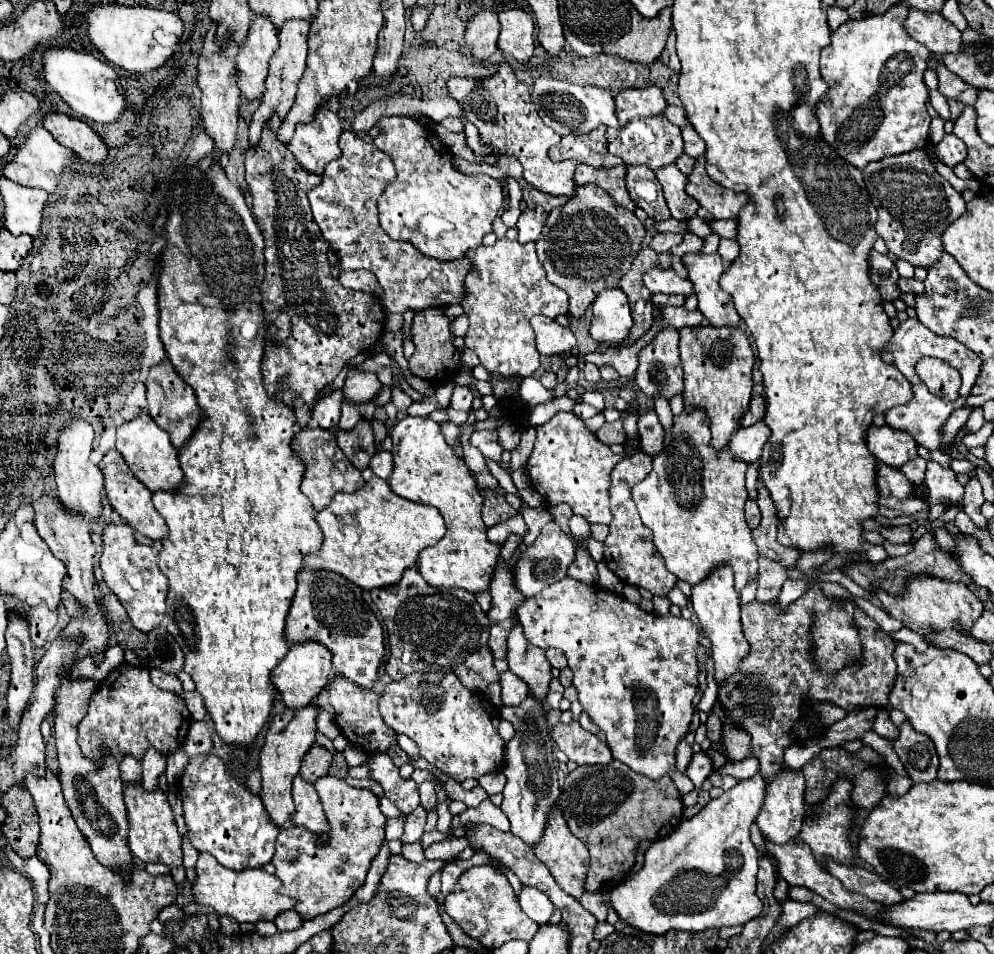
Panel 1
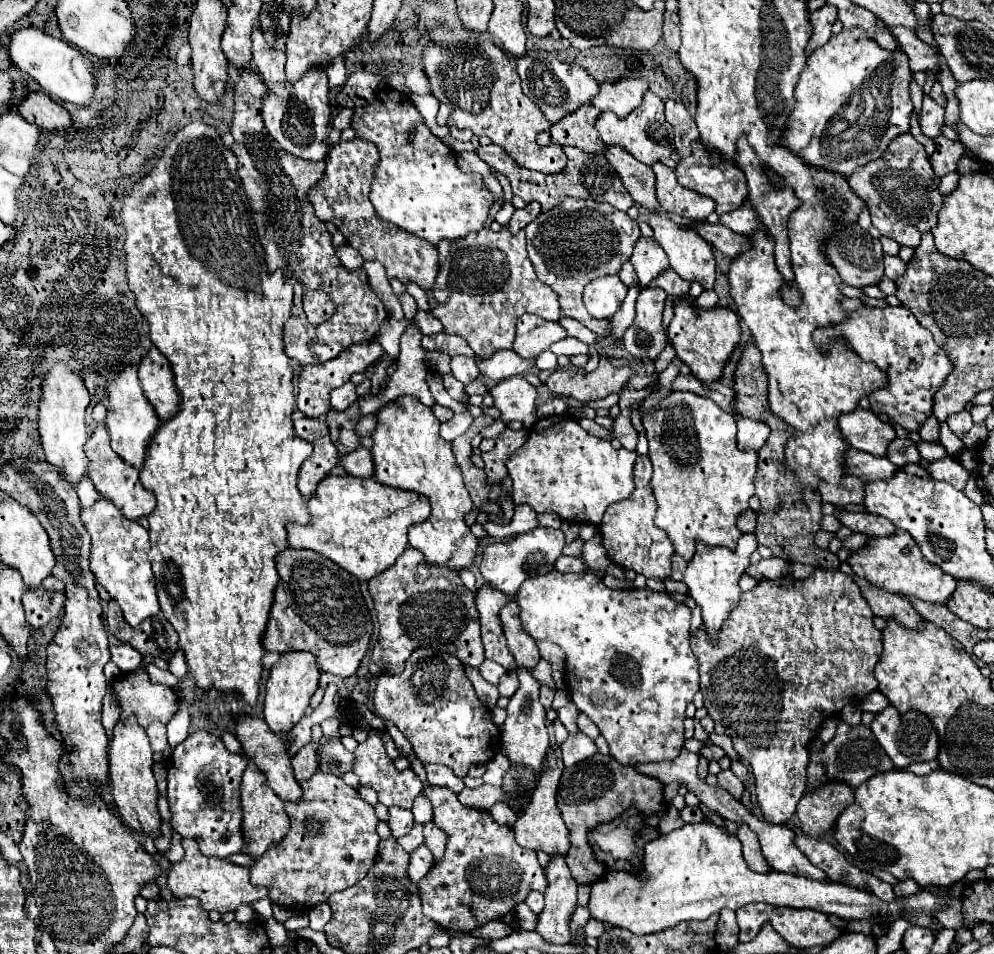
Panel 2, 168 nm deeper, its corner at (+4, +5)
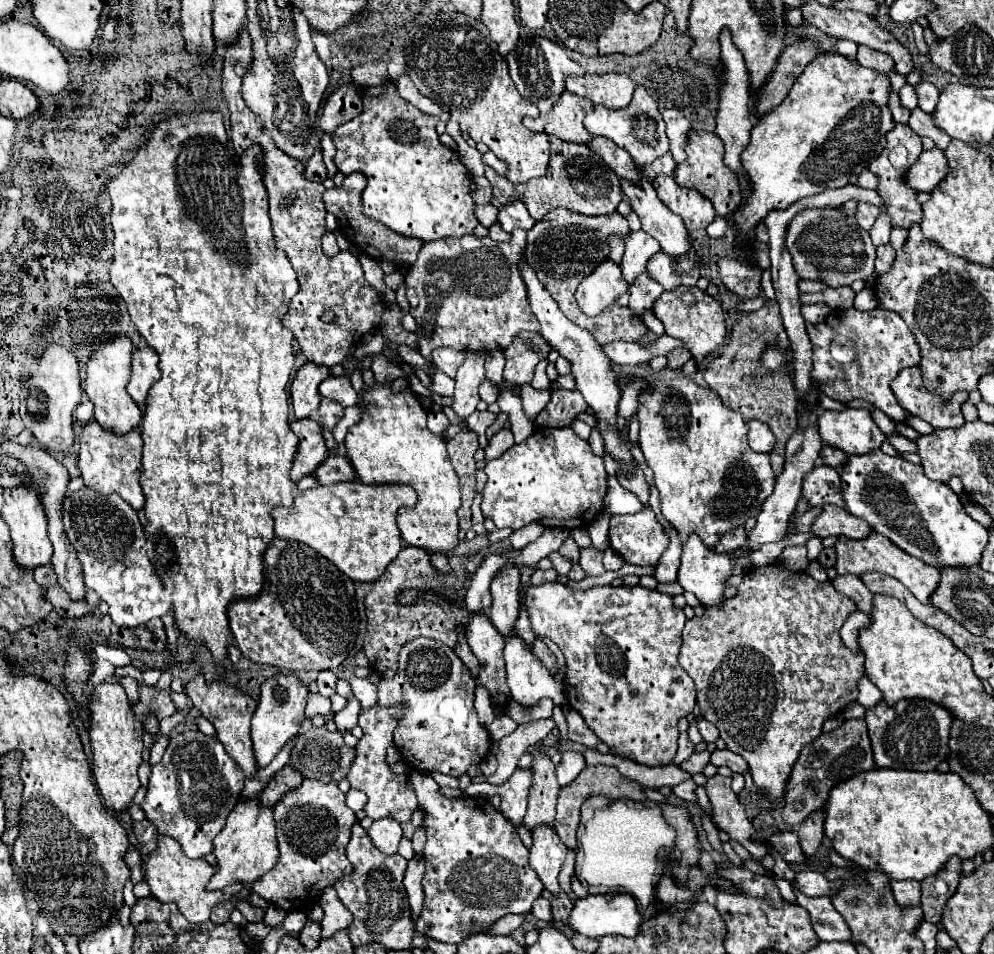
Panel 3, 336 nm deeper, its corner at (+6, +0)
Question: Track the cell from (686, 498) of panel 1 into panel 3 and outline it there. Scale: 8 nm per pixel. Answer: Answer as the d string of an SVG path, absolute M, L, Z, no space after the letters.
M660 375L658 379L652 379L652 387L652 393L642 393L638 399L638 443L648 467L654 471L662 517L678 531L682 545L690 533L696 533L706 547L714 547L720 537L732 529L732 523L746 523L748 517L758 513L754 507L760 507L762 501L772 495L776 477L770 467L768 453L756 453L748 447L744 417L726 409L712 389L698 387L684 375Z

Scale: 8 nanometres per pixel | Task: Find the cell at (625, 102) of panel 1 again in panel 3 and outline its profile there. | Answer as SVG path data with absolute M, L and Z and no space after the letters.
M620 73L570 77L566 79L566 89L578 97L590 99L594 105L604 105L606 109L624 109L632 101L636 85L630 77Z

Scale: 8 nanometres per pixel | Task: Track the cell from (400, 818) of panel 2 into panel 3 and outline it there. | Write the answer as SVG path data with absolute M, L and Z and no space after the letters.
M382 817L372 823L368 835L382 853L390 855L396 853L398 849L398 843L402 839L402 827L398 825L398 821L390 821L390 817Z

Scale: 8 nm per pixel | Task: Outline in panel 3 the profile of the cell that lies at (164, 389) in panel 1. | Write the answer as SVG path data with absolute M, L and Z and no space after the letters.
M136 349L132 355L132 377L128 381L128 393L130 397L144 409L146 405L146 393L154 381L158 381L158 355L150 349Z

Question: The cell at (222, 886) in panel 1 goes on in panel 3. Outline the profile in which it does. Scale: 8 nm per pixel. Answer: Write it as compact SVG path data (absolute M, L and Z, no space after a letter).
M166 835L158 837L158 851L148 855L148 859L144 861L144 871L146 871L144 879L150 885L152 895L162 903L176 903L180 913L190 923L196 923L196 925L206 923L210 919L210 911L214 905L224 903L224 901L234 901L238 897L238 893L244 889L244 883L236 883L236 885L230 885L222 891L208 891L206 885L210 883L210 877L214 877L214 873L218 869L212 867L204 859L186 857L182 853L180 845L172 837L166 837Z

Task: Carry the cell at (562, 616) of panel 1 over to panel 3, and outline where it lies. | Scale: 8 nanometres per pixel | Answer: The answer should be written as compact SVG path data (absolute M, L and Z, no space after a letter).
M554 581L528 585L524 605L536 637L554 641L566 657L564 689L568 705L584 717L598 739L610 747L610 753L642 765L670 765L678 749L678 719L690 715L696 705L694 681L678 665L686 615L672 603L672 597L640 585L604 585L580 591Z

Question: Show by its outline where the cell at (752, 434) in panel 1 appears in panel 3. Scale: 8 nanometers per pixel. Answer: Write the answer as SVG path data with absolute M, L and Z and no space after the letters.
M756 419L748 421L748 445L752 451L770 453L774 449L774 443L776 443L776 437L772 435L766 423Z

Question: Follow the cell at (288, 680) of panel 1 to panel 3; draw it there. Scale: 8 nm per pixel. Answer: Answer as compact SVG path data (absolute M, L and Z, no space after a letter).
M278 673L262 683L260 701L252 717L252 745L260 767L266 767L286 741L298 735L300 723L304 721L304 707L308 699L308 687L294 673Z

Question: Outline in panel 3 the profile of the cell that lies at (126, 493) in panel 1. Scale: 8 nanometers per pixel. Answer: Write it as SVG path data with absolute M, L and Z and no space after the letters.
M88 421L84 431L78 437L78 467L86 487L100 493L118 493L130 507L140 511L146 503L146 497L140 487L140 457L142 457L142 439L140 429L134 429L126 437L114 437L98 425L98 421Z

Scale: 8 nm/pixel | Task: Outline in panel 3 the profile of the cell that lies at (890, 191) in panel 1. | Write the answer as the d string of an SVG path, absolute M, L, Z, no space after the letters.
M896 123L896 127L886 135L886 149L868 167L878 177L876 193L884 201L882 213L886 213L892 219L892 227L902 227L906 231L910 229L912 223L922 221L922 205L918 203L920 193L914 193L914 189L910 189L910 185L906 185L906 169L910 169L910 165L914 165L914 161L918 159L920 153L922 153L922 139L908 125Z

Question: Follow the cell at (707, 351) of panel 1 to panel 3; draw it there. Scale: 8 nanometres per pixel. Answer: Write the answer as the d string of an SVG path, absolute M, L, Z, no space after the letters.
M680 287L676 291L664 291L654 305L654 315L664 323L666 335L676 337L690 349L696 363L702 363L708 353L716 351L728 339L728 327L720 303L698 287Z

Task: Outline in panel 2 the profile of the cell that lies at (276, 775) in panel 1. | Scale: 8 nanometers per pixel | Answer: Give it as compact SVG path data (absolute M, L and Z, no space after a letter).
M248 762L248 768L242 776L242 796L240 796L240 806L242 806L242 832L244 832L244 854L248 854L252 860L258 860L270 844L276 844L282 840L282 836L288 832L288 816L284 812L282 800L268 788L264 774Z

